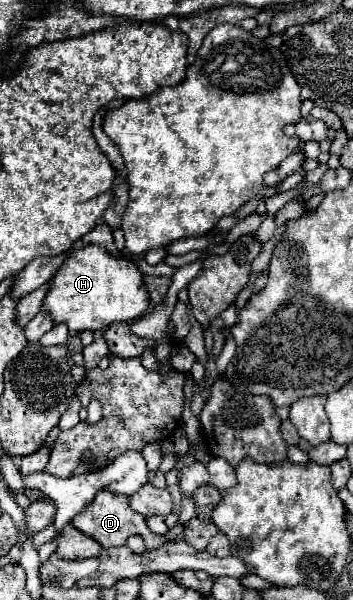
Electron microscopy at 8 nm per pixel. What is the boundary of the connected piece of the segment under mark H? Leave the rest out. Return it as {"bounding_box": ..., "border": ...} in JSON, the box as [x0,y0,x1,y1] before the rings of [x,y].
{"bounding_box":[44,246,150,332],"border":[[[80,246],[70,252],[68,260],[62,264],[62,268],[56,272],[56,276],[50,280],[50,292],[46,294],[44,306],[46,312],[54,318],[54,324],[66,322],[66,326],[74,332],[82,330],[104,330],[114,322],[128,322],[136,320],[150,308],[150,294],[144,286],[144,274],[140,272],[138,264],[126,256],[112,256],[102,246]]]}

